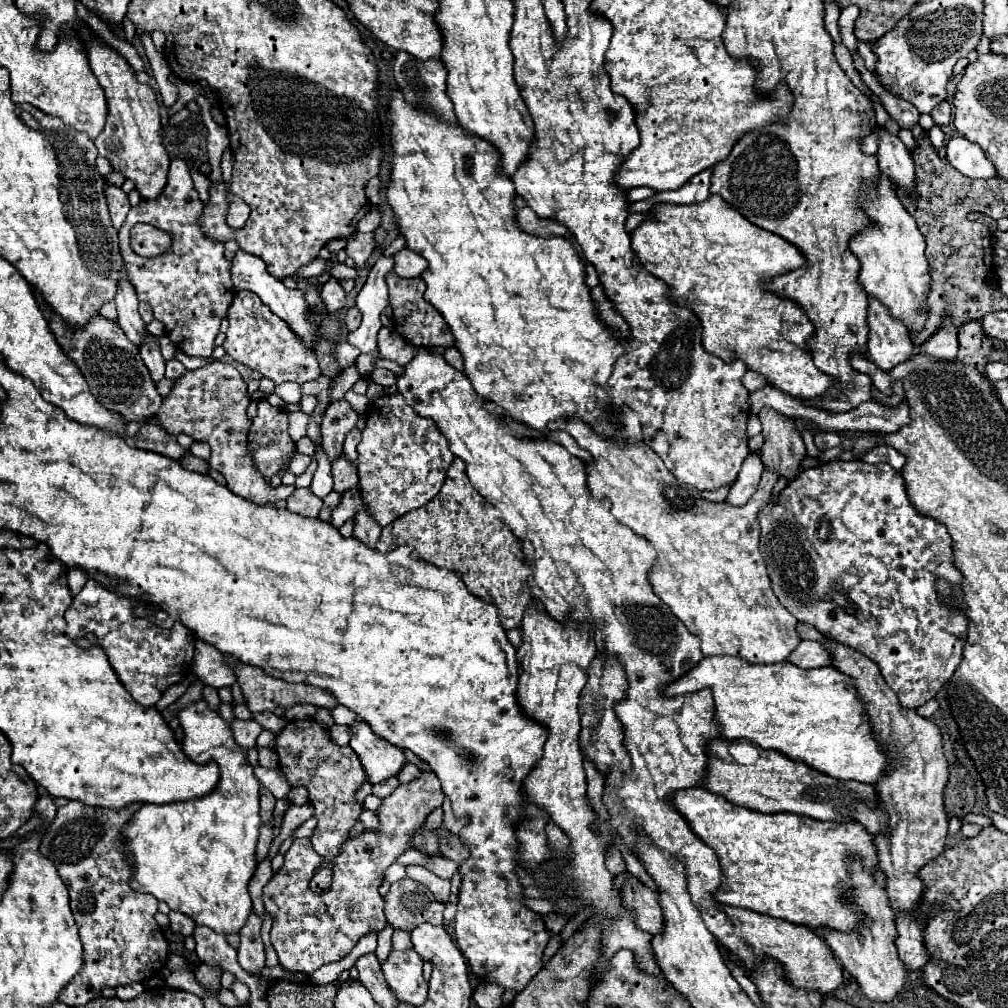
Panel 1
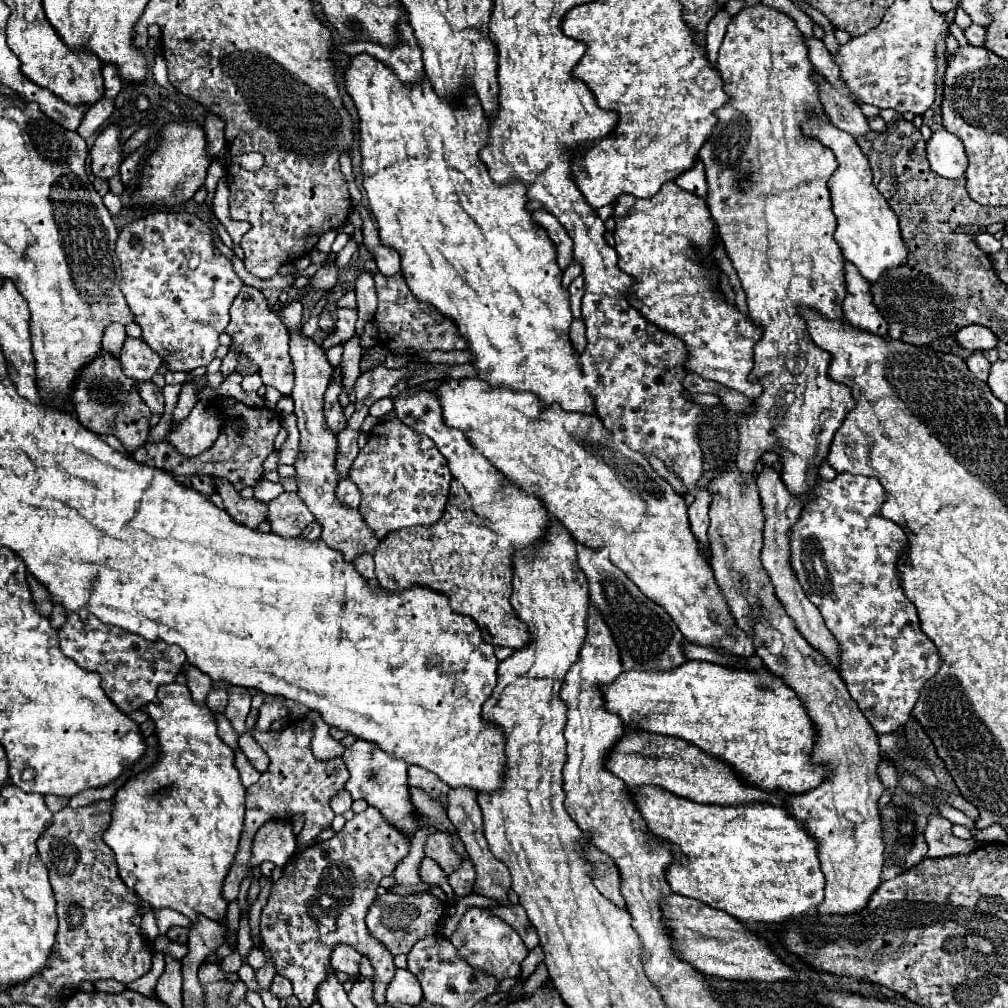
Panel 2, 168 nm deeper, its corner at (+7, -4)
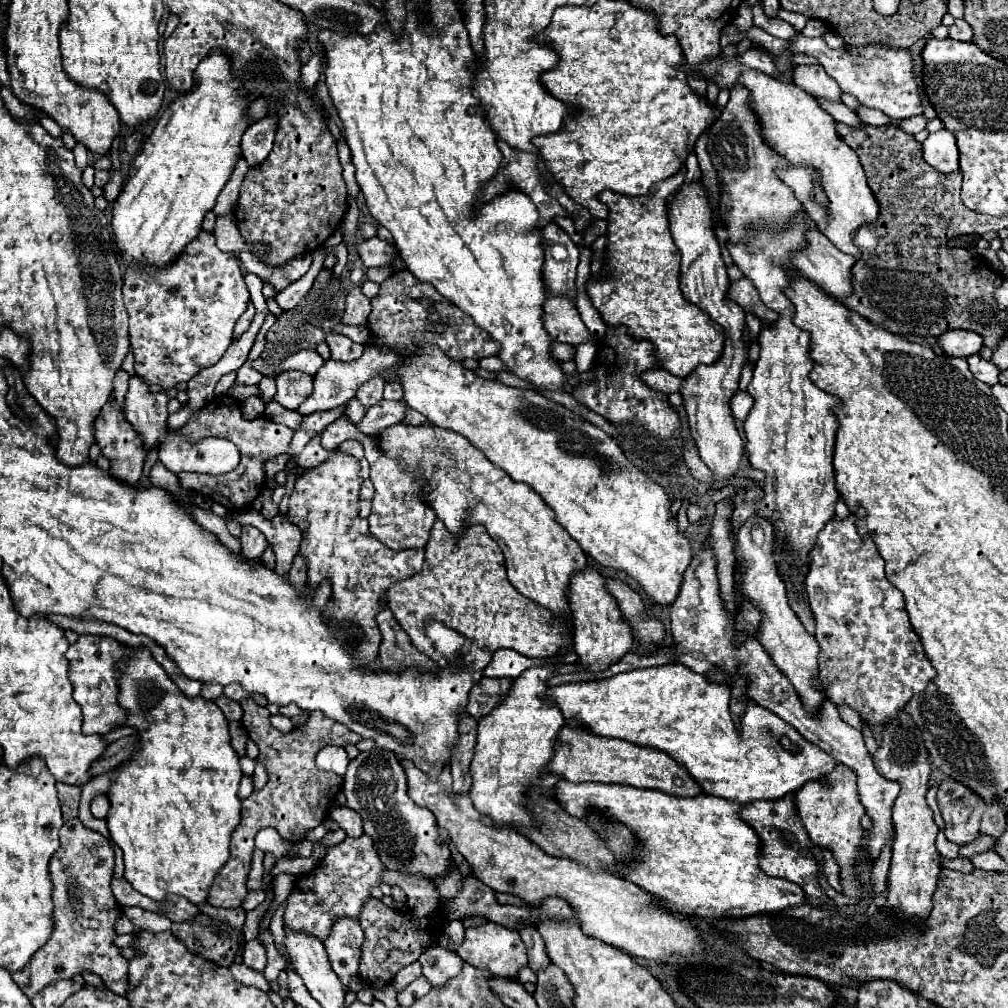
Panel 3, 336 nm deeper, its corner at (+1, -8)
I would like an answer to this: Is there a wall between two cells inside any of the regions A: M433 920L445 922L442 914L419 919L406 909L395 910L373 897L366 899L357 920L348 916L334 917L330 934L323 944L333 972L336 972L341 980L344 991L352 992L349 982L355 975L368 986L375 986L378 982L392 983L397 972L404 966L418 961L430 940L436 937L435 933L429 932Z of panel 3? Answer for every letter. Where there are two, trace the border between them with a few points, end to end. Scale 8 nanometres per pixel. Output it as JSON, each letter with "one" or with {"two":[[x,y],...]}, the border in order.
{"A":{"two":[[357,920],[363,933],[357,965],[358,974]]}}

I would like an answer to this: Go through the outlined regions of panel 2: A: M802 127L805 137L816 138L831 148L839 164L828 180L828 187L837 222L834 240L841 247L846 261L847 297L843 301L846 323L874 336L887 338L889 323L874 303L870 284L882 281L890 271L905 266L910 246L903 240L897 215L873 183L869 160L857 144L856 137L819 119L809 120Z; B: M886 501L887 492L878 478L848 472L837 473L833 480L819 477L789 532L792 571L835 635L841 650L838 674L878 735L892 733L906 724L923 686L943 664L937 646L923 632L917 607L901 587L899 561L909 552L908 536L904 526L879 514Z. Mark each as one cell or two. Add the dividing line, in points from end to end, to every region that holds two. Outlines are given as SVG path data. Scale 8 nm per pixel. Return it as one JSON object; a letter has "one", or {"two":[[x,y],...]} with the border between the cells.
{"A":{"two":[[846,261],[858,272],[870,283]]},"B":"one"}

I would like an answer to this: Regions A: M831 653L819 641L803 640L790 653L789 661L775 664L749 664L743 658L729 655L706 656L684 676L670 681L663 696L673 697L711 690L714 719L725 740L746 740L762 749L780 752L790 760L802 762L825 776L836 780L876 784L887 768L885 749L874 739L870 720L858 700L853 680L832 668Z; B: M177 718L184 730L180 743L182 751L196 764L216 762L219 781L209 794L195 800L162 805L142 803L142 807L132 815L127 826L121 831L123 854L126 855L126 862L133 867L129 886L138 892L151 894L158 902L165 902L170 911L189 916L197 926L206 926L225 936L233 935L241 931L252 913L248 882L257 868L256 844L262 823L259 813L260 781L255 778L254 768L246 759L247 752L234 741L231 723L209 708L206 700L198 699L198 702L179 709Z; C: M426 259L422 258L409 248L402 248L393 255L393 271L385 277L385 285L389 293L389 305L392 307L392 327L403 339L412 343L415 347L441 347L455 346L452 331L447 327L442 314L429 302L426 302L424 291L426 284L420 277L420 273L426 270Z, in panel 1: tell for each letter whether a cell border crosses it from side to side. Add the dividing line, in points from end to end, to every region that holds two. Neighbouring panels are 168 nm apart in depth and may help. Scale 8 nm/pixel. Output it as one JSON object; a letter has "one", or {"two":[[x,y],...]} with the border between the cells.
{"A":{"two":[[789,662],[806,669],[830,665]]},"B":"one","C":{"two":[[392,271],[395,271],[402,277],[419,276]]}}

